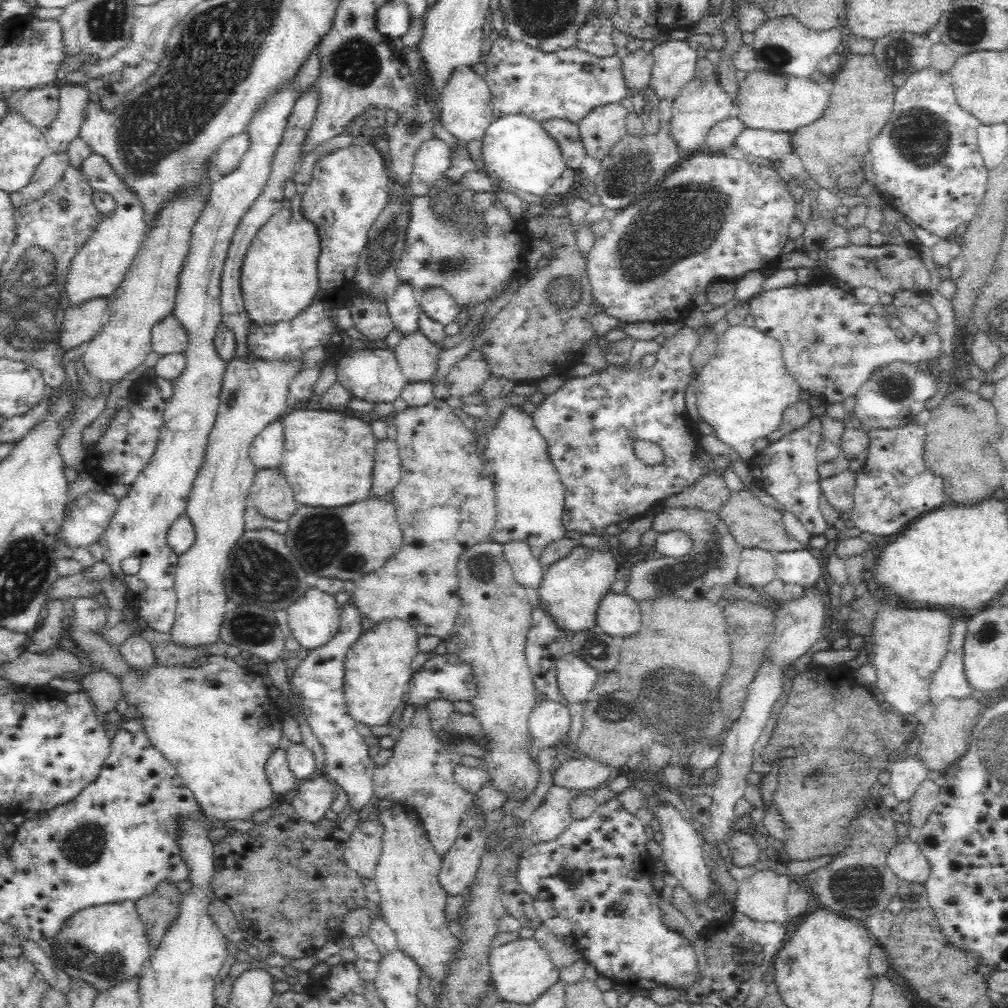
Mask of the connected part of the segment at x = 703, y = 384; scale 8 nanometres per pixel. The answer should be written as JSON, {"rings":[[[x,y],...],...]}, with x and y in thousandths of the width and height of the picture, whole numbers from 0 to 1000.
{"rings":[[[740,321],[726,323],[713,332],[711,347],[696,365],[691,386],[691,407],[697,419],[704,421],[710,434],[729,446],[736,457],[743,460],[751,449],[746,440],[752,435],[761,434],[772,426],[778,408],[794,398],[794,382],[782,370],[777,357],[777,345],[772,336]]]}

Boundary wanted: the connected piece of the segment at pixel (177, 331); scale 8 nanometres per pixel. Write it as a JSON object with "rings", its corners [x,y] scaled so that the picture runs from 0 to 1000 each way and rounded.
{"rings":[[[168,312],[151,324],[149,340],[151,349],[155,351],[182,351],[187,341],[187,332],[179,323],[179,318]]]}

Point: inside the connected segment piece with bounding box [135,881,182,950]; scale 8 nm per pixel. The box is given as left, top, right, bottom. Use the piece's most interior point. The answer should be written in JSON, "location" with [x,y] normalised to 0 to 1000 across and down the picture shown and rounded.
{"location":[157,903]}

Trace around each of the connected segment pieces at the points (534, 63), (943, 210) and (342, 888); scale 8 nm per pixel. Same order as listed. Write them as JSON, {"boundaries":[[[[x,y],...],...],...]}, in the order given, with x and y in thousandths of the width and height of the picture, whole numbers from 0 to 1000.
{"boundaries":[[[[489,37],[487,49],[478,61],[483,66],[479,77],[488,93],[491,118],[516,113],[534,123],[544,119],[572,122],[589,107],[615,102],[625,93],[617,72],[617,59],[610,54],[587,56],[570,46],[545,53],[504,37]]],[[[921,66],[902,73],[898,83],[890,87],[883,119],[865,139],[860,156],[868,172],[871,192],[878,203],[898,213],[907,223],[939,236],[952,224],[963,221],[970,212],[979,189],[981,167],[970,146],[968,127],[972,121],[948,103],[945,85],[939,72],[932,73]]],[[[280,796],[276,802],[272,802],[272,808],[270,808],[266,813],[262,813],[262,817],[254,817],[254,819],[252,819],[250,823],[246,823],[246,825],[236,825],[236,823],[232,823],[232,825],[224,827],[220,833],[214,835],[214,839],[212,839],[212,851],[210,851],[210,871],[208,871],[207,878],[208,883],[216,892],[219,892],[226,897],[230,905],[233,907],[235,917],[239,923],[241,923],[242,927],[247,927],[254,932],[260,933],[260,935],[263,935],[271,944],[284,948],[284,950],[288,950],[288,952],[313,947],[324,935],[337,934],[337,931],[340,929],[339,911],[341,911],[341,907],[343,907],[347,901],[361,899],[365,894],[356,867],[352,863],[349,863],[341,854],[344,835],[347,834],[349,825],[351,825],[356,816],[360,814],[362,810],[355,810],[355,807],[360,806],[347,804],[343,813],[325,813],[320,812],[313,816],[307,816],[306,814],[300,813],[297,811],[297,808],[293,805],[293,802],[288,800],[286,796]]]]}

